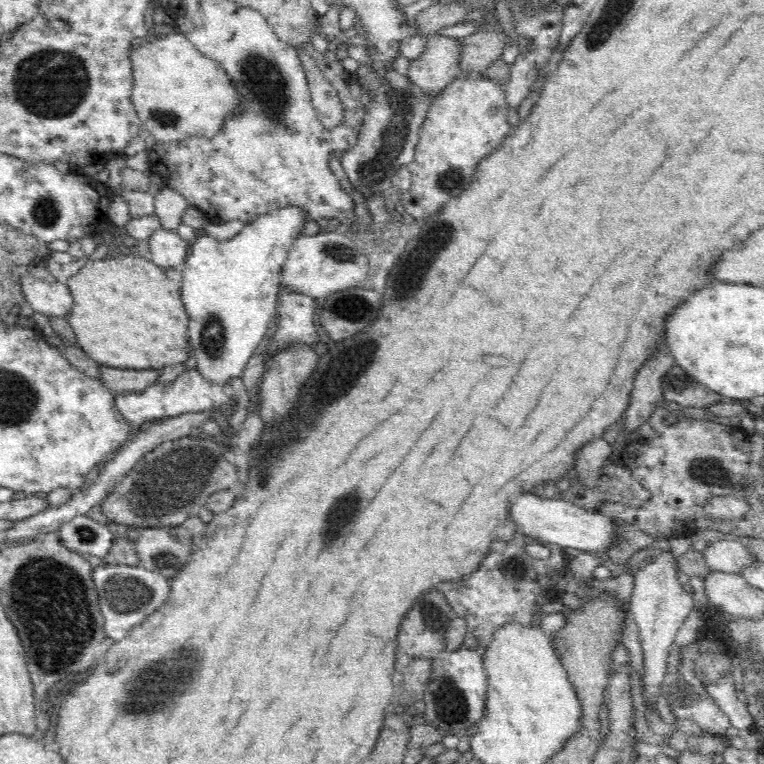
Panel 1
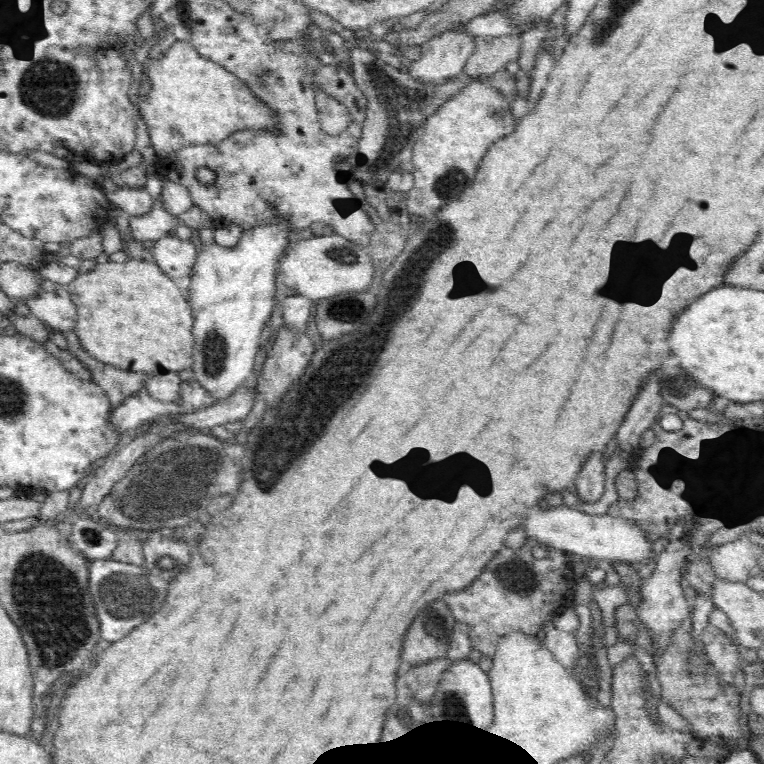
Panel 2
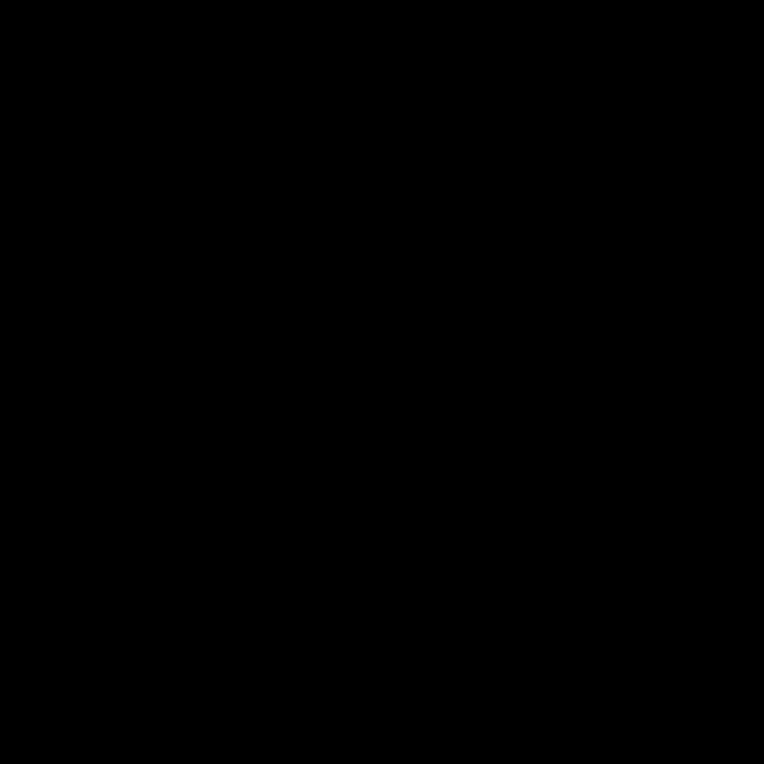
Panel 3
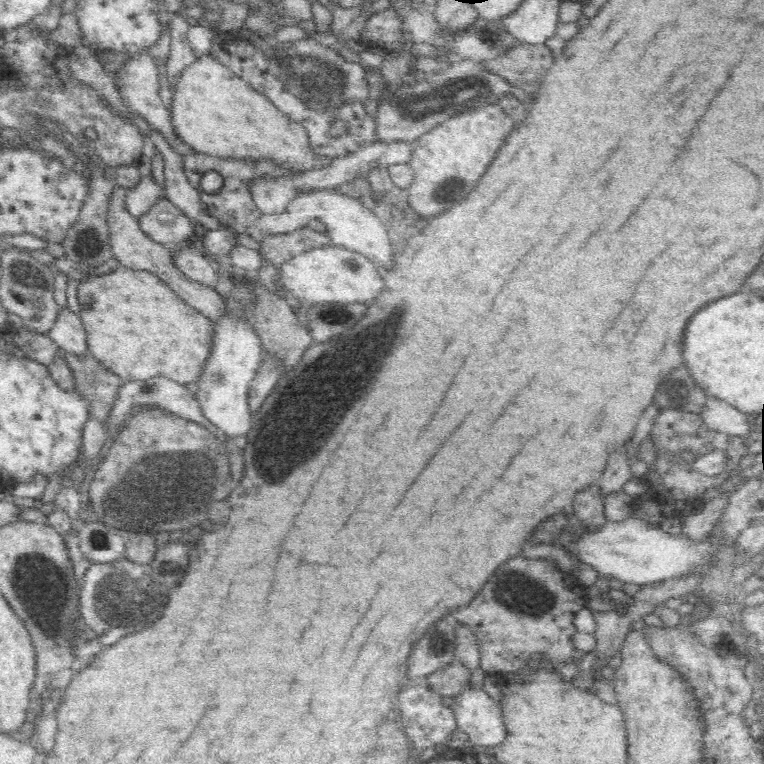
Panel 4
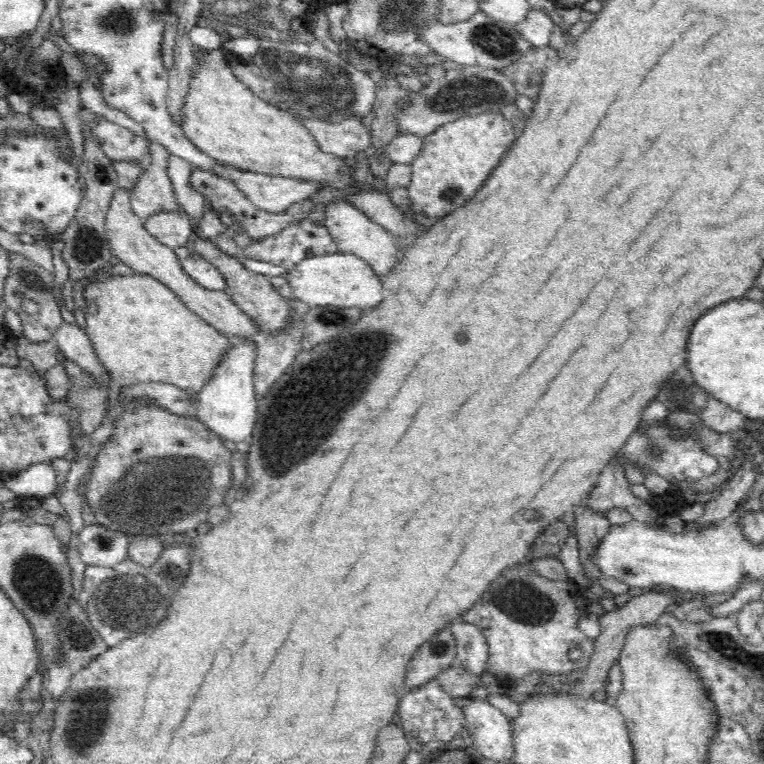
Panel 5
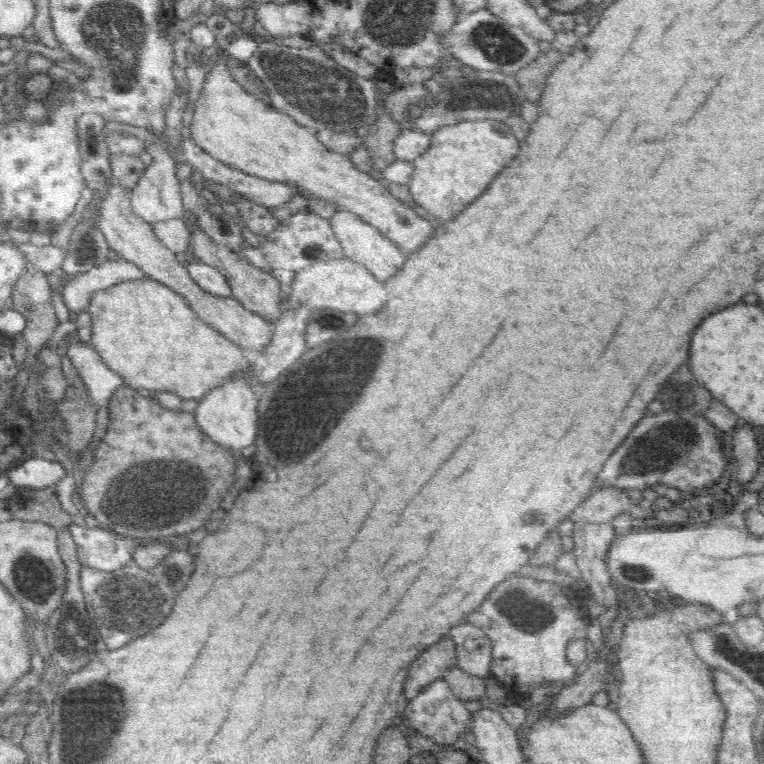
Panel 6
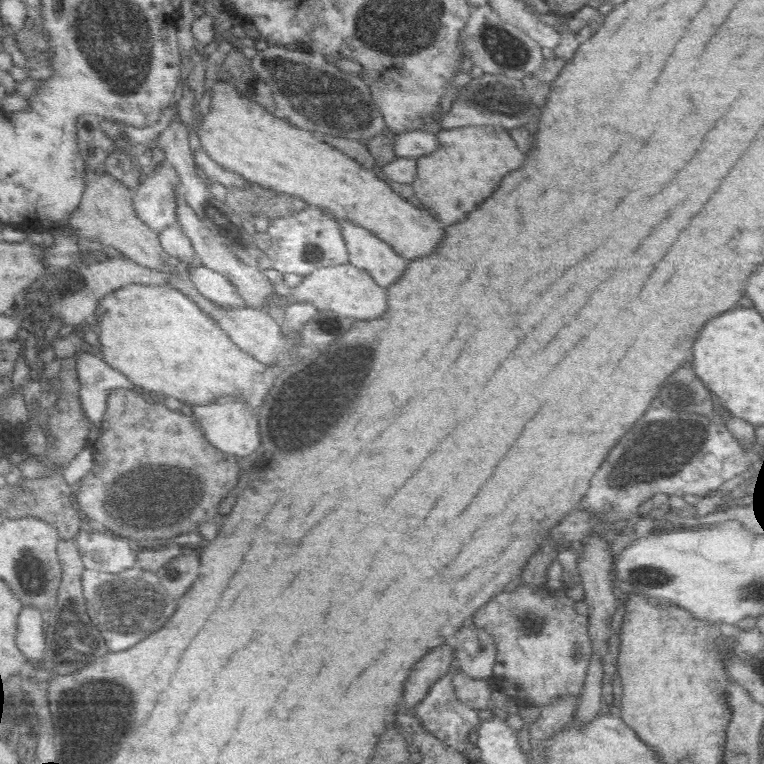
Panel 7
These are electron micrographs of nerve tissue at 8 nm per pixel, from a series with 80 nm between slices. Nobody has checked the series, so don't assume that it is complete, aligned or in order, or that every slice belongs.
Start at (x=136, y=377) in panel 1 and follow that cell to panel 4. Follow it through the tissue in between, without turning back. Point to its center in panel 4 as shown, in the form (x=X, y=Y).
(x=101, y=385)

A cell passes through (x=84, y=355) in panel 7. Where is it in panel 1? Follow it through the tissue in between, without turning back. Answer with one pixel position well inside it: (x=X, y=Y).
(x=40, y=290)

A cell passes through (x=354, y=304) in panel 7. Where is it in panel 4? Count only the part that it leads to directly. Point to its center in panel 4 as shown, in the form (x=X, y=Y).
(x=332, y=274)

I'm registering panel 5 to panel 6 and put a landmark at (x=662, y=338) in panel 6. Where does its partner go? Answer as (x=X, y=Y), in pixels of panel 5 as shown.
(x=662, y=338)

